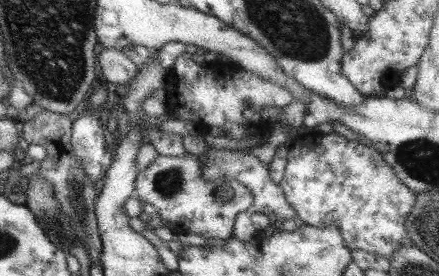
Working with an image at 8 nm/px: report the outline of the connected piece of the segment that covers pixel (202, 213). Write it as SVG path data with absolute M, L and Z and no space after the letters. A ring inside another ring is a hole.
M186 154L184 157L156 156L143 171L138 171L135 178L134 192L137 198L146 204L152 204L158 209L159 217L168 223L168 228L176 234L194 232L202 238L228 239L231 236L236 214L250 210L253 204L251 192L243 184L235 180L217 178L206 180L201 175L199 158Z

